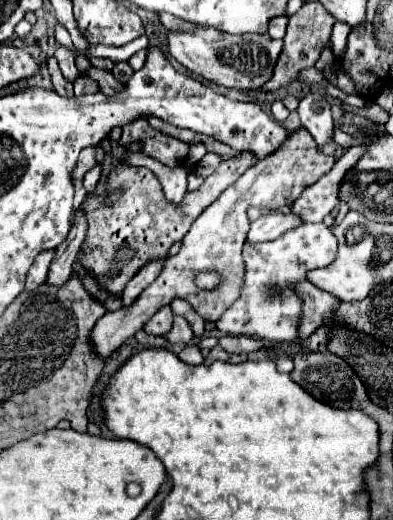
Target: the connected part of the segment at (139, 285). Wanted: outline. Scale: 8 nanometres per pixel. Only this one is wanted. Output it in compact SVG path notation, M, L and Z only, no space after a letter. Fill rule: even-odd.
M160 257L158 261L150 261L150 265L144 265L144 267L128 281L128 285L126 285L124 291L122 291L122 301L124 301L124 305L130 305L130 303L160 275L160 269L162 269L164 261L166 261L166 257Z

